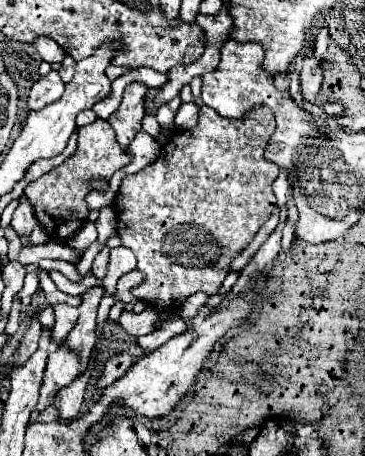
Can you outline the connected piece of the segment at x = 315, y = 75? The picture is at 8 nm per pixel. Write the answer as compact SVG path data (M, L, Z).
M308 51L304 55L302 69L300 69L300 87L302 87L302 95L306 97L308 103L316 101L320 85L322 85L322 67L318 65L316 55L312 51Z

